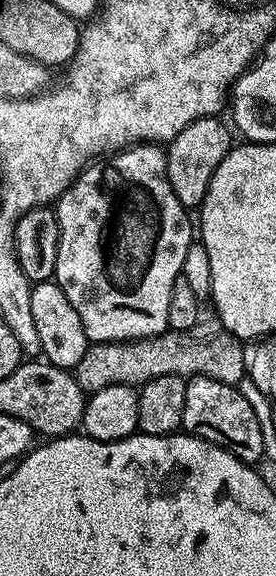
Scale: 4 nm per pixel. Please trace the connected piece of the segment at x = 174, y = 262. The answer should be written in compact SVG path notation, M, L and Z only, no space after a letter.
M143 141L131 145L101 161L91 162L83 167L77 179L67 187L64 194L56 200L56 214L58 217L58 252L56 253L56 269L53 282L64 289L64 297L72 301L72 309L80 313L80 321L84 321L84 333L90 343L128 343L138 339L150 339L154 335L161 335L168 328L168 301L172 297L172 285L182 274L184 253L188 253L191 243L196 239L196 227L190 224L191 212L172 193L172 185L168 181L166 168L166 152L161 146L150 141Z

